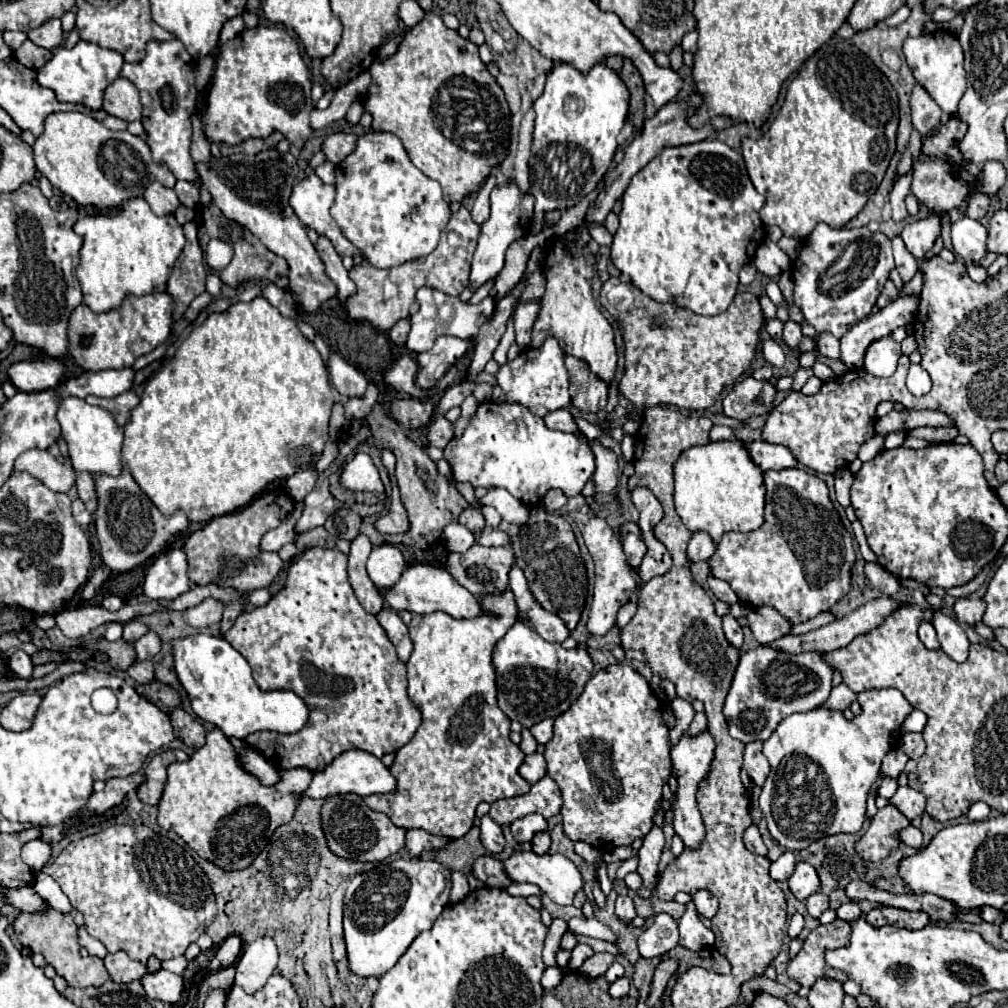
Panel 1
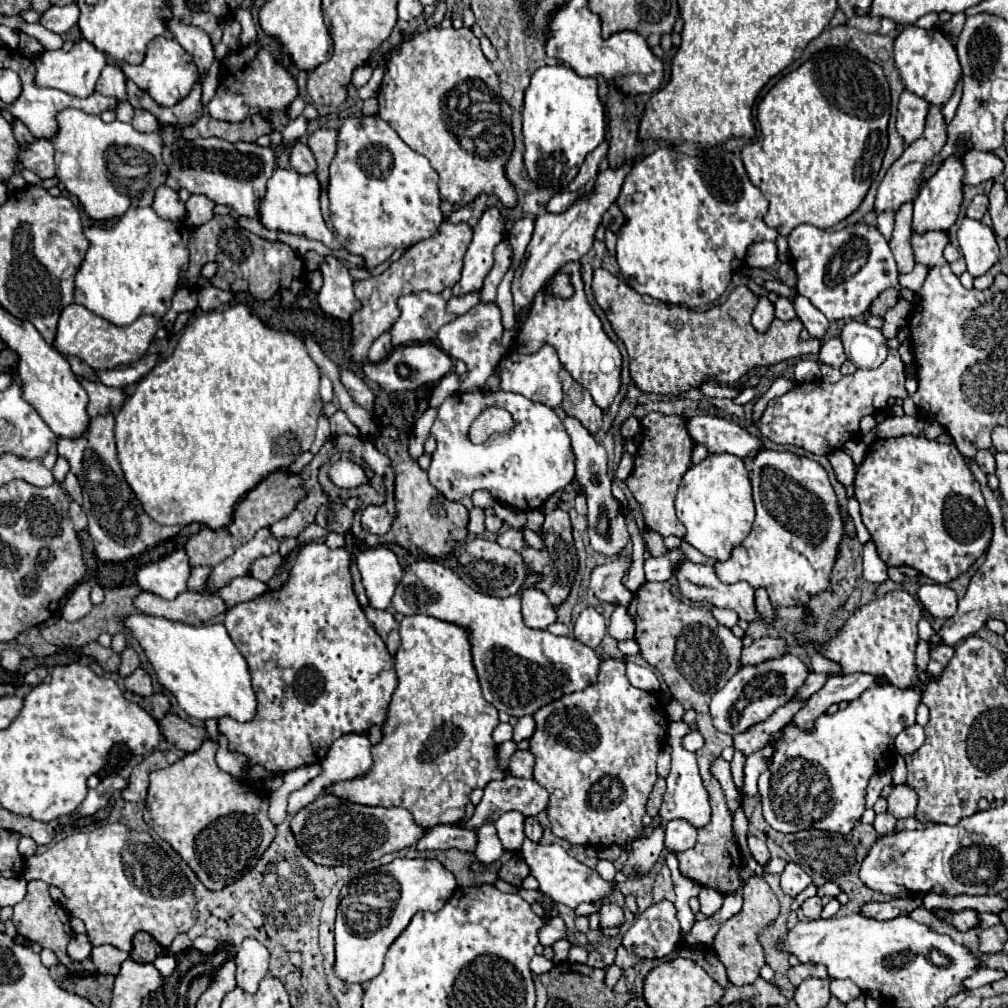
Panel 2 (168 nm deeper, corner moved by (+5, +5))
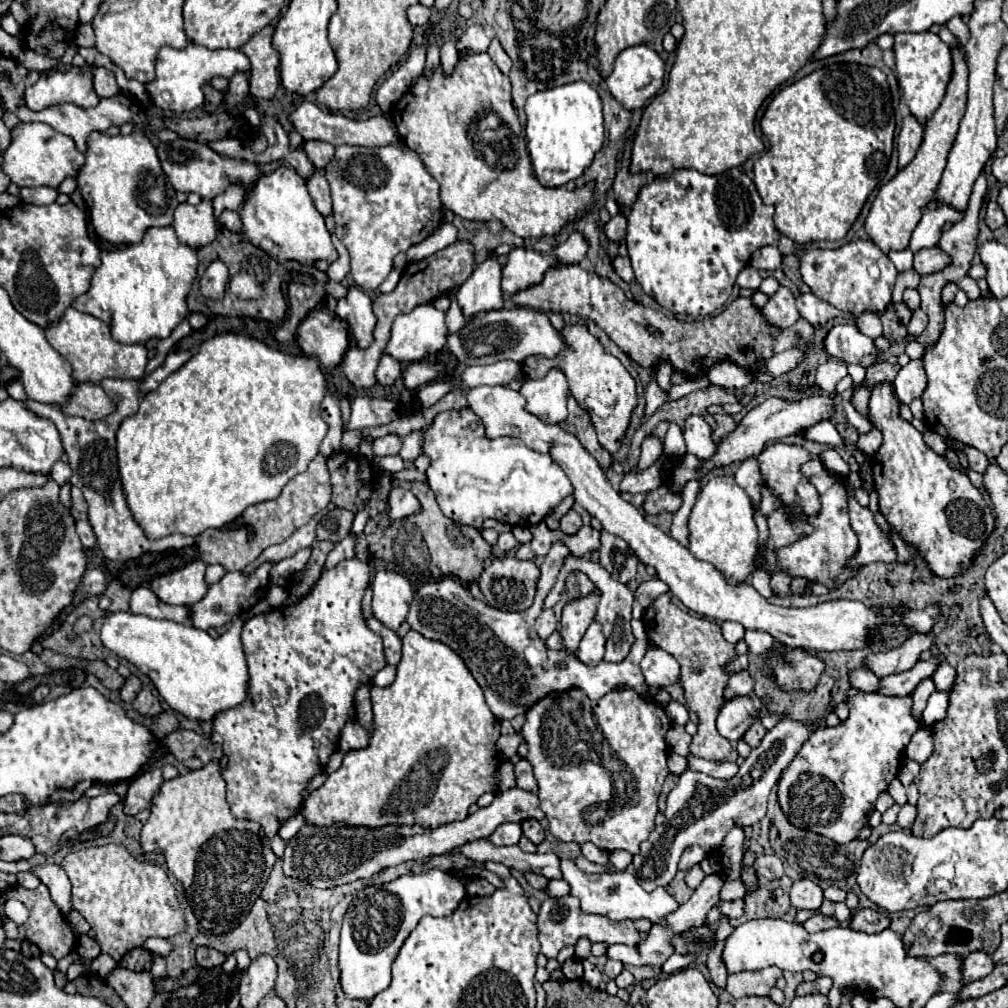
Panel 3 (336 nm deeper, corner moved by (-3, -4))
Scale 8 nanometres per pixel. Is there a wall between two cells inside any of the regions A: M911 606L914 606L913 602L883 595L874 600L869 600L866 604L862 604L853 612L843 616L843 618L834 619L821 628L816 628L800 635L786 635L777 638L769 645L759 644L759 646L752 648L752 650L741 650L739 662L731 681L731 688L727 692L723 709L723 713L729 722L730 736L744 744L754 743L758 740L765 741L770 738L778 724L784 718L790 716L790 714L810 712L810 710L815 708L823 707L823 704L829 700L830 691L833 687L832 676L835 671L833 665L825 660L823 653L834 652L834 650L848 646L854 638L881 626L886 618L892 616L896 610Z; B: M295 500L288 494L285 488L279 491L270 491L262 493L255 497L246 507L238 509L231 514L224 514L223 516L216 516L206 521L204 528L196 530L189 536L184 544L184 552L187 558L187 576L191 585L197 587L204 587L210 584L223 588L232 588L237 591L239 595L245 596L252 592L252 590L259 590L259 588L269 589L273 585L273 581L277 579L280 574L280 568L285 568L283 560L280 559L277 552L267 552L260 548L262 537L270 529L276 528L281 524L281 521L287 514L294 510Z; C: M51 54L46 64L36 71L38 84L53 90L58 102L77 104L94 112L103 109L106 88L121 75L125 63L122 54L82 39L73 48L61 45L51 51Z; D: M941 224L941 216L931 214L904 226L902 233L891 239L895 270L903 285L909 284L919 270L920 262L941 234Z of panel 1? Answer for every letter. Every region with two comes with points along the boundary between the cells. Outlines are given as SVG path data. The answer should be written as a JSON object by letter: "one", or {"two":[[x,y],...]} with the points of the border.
{"A":{"two":[[770,644],[785,651],[815,650],[822,653]]},"B":"one","C":"one","D":{"two":[[899,235],[906,249],[919,262]]}}

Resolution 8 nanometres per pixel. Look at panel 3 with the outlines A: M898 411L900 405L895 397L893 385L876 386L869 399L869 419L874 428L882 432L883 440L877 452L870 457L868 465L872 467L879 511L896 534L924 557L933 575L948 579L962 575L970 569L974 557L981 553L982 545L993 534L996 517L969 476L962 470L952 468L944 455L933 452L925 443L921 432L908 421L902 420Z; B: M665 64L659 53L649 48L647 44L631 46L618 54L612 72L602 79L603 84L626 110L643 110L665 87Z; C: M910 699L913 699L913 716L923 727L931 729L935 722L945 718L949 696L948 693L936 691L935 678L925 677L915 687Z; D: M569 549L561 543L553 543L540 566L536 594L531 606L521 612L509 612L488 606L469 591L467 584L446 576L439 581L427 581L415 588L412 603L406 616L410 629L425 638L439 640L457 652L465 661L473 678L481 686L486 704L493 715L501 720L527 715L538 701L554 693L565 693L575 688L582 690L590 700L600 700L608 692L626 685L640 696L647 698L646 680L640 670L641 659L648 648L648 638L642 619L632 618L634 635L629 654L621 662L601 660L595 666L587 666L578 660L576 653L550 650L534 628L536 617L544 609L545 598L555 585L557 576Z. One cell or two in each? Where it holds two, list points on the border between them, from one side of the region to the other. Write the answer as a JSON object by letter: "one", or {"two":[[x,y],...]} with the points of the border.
{"A":"one","B":"one","C":{"two":[[936,691],[928,698],[921,712],[922,722]]},"D":"one"}

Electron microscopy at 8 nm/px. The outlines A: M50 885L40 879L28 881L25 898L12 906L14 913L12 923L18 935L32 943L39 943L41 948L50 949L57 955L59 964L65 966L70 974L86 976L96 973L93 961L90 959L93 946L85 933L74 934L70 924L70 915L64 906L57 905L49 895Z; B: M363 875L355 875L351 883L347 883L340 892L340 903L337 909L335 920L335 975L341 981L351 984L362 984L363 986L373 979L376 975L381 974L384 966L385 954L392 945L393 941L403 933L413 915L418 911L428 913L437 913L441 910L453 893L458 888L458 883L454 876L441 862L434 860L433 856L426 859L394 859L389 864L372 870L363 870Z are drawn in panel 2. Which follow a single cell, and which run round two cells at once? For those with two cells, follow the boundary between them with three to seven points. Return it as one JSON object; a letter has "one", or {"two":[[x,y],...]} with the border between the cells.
{"A":{"two":[[74,934],[66,944],[65,950],[67,954],[74,961],[89,958]]},"B":"one"}

